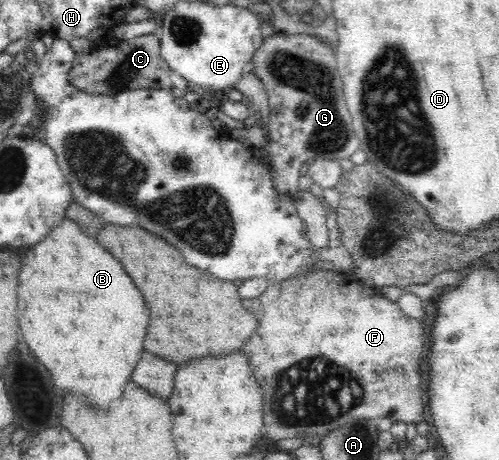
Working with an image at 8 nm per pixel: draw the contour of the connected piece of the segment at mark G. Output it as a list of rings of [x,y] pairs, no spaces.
[[[273,34],[263,38],[250,63],[269,99],[269,148],[272,185],[288,199],[300,190],[300,167],[316,158],[351,159],[359,139],[344,103],[334,50],[314,34]]]

